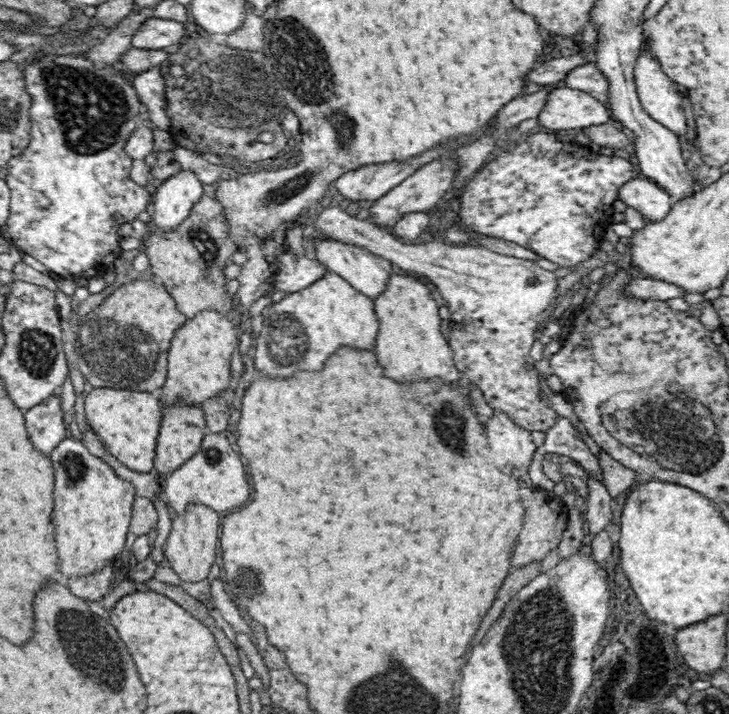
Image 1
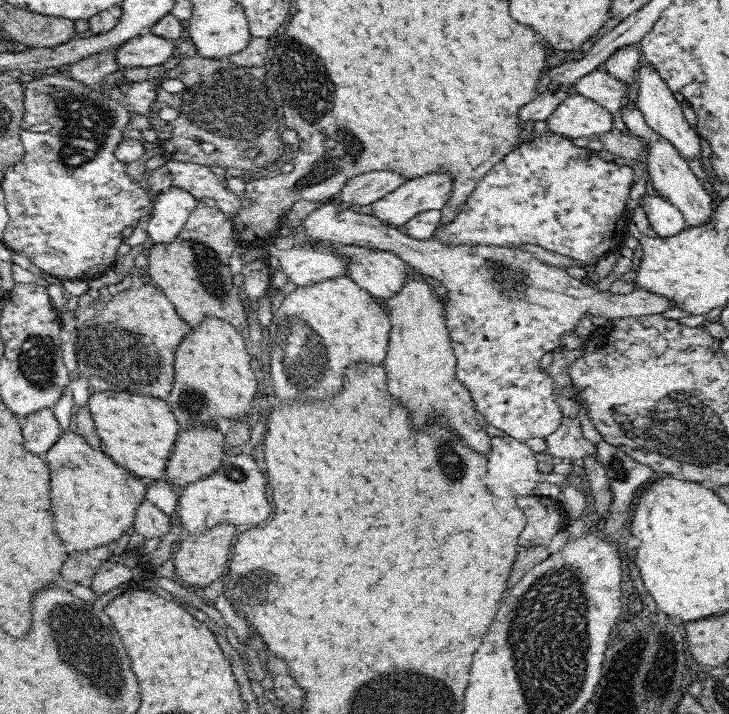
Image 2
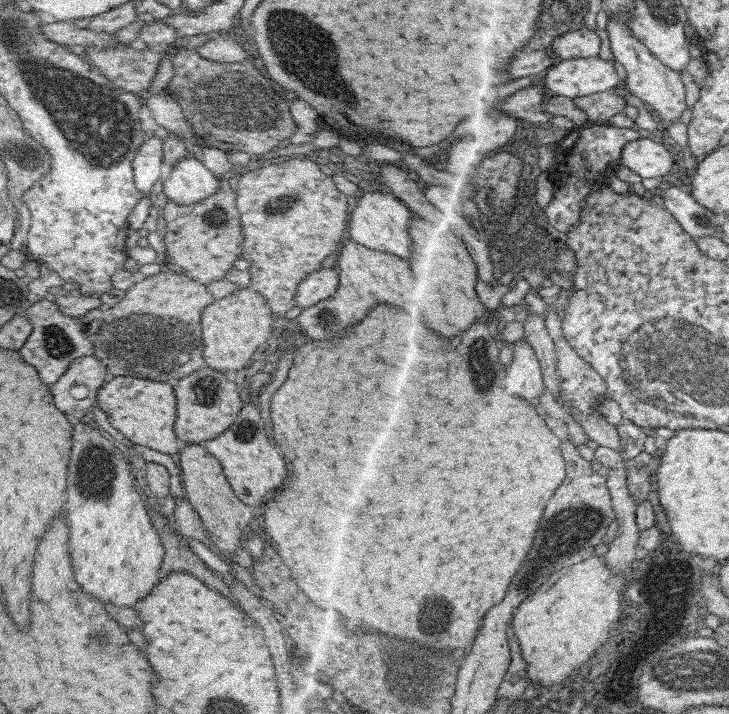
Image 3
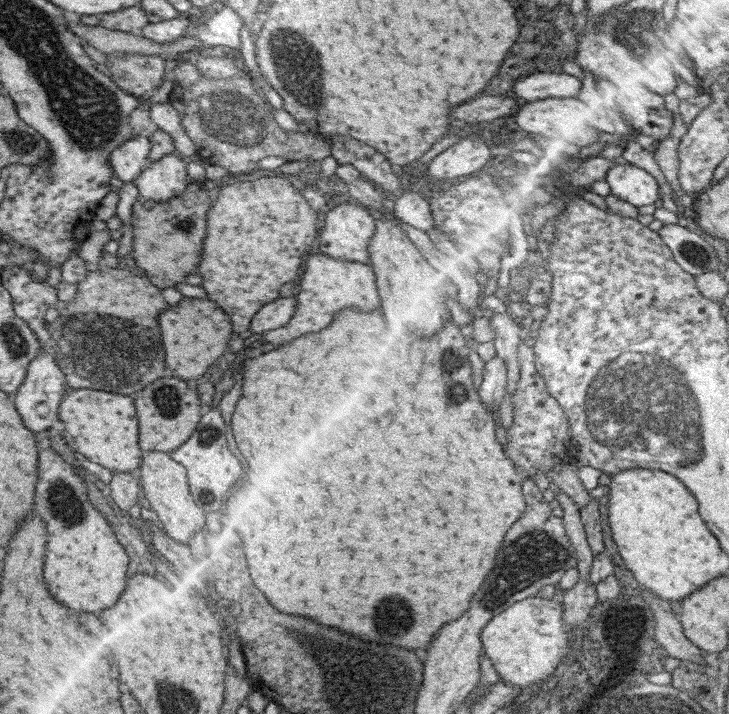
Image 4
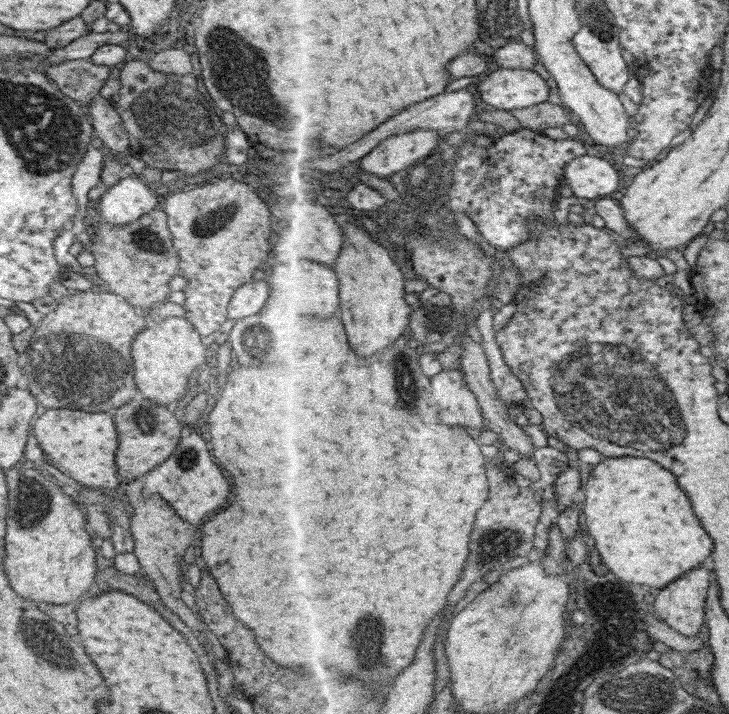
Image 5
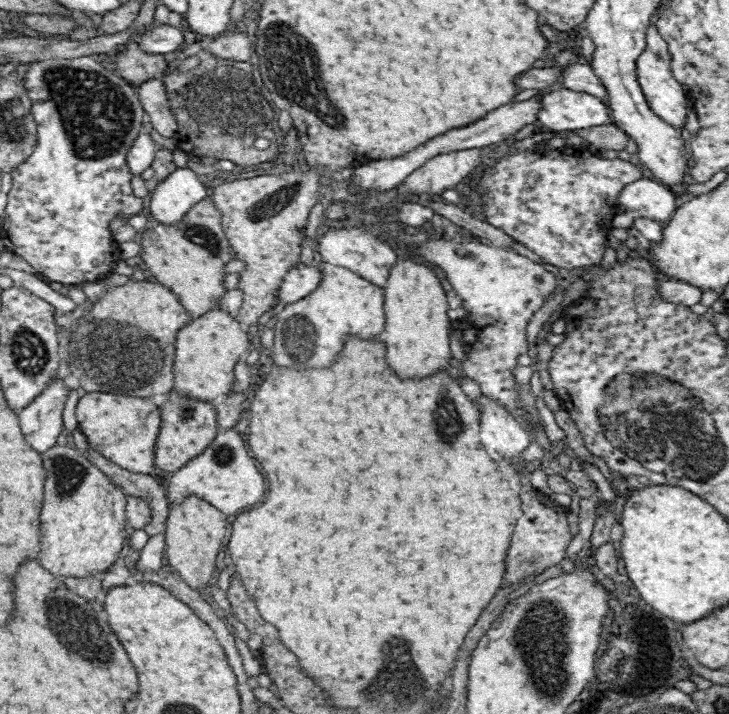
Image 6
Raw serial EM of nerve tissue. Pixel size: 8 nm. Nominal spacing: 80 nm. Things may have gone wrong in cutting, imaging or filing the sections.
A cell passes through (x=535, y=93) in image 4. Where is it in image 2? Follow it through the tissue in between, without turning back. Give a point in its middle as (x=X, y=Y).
(x=608, y=91)

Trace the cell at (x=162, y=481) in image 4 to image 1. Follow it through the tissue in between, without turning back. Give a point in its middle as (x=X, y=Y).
(x=192, y=547)

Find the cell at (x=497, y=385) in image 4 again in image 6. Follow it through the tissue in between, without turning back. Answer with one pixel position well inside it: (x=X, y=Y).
(x=501, y=434)

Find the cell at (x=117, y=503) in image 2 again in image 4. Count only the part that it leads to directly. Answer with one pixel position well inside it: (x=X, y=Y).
(x=88, y=567)

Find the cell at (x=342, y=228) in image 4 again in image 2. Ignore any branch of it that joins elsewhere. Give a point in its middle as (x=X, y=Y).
(x=380, y=273)

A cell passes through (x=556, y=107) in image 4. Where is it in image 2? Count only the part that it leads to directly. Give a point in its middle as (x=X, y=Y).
(x=575, y=117)

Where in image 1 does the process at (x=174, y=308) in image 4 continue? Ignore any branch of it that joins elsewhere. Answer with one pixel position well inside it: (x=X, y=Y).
(x=199, y=366)

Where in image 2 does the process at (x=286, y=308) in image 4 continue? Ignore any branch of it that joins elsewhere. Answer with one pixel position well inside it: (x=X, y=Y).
(x=303, y=268)

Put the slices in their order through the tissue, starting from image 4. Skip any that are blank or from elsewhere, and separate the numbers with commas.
4, 3, 5, 6, 1, 2

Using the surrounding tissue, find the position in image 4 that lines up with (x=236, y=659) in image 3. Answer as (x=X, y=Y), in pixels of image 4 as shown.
(x=192, y=653)

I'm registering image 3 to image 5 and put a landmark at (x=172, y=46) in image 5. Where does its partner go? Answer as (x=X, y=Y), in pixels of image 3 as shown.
(x=229, y=29)

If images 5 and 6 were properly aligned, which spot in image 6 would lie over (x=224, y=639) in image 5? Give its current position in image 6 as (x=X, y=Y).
(x=250, y=630)

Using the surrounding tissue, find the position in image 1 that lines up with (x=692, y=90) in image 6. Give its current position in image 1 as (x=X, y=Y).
(x=685, y=86)

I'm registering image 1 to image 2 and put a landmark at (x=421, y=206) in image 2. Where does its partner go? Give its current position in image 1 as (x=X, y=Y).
(x=411, y=208)

